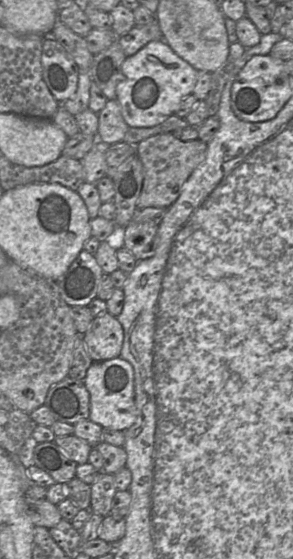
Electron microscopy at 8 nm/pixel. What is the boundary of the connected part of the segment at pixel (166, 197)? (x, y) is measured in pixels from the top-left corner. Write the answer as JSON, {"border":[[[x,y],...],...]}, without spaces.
{"border":[[[172,133],[151,136],[137,145],[137,156],[144,170],[144,180],[137,208],[170,207],[179,197],[182,187],[193,171],[204,161],[207,144],[199,139],[181,141]]]}

